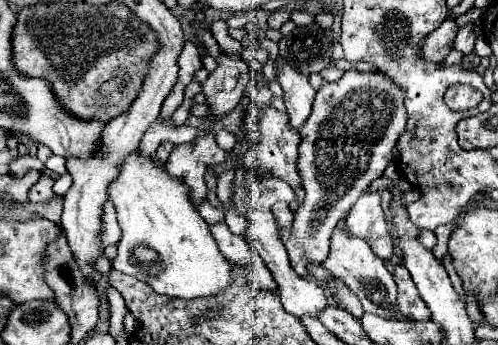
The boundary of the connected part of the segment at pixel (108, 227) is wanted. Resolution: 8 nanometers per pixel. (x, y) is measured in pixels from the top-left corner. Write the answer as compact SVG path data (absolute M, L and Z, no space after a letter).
M108 200L104 204L104 234L102 234L102 238L104 238L106 246L116 244L120 240L120 226L116 220L116 210L114 210L112 200Z

